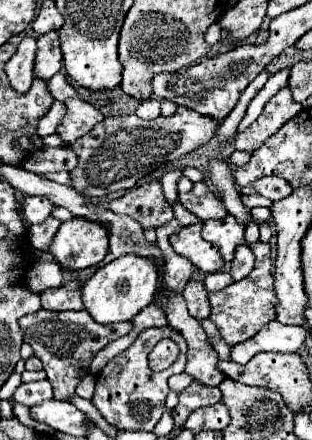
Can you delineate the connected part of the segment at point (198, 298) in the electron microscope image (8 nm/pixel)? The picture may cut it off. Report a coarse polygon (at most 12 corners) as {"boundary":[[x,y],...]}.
{"boundary":[[190,281],[184,289],[188,311],[196,319],[210,317],[204,283]]}

